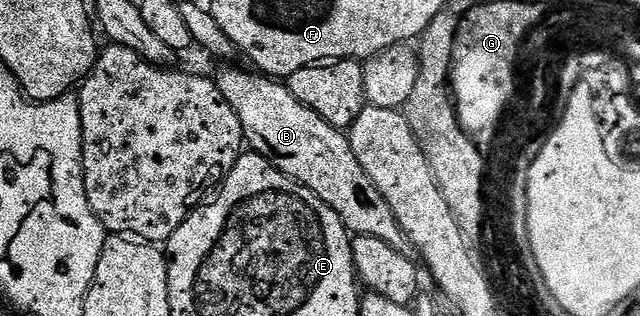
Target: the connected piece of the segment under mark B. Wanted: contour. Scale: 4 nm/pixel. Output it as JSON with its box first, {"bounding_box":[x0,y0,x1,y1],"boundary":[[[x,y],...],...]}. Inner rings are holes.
{"bounding_box":[213,63,413,254],"boundary":[[[227,63],[224,69],[219,69],[213,73],[215,86],[225,95],[229,107],[237,111],[237,119],[241,119],[243,128],[243,140],[254,152],[260,153],[269,164],[282,171],[287,177],[294,179],[297,184],[305,186],[306,189],[312,189],[328,207],[334,211],[339,218],[343,220],[343,226],[352,234],[365,237],[376,237],[389,247],[405,254],[412,252],[413,246],[407,237],[407,232],[400,227],[389,203],[377,191],[373,179],[365,175],[361,163],[357,163],[357,155],[353,155],[353,147],[348,134],[342,129],[335,129],[317,111],[309,111],[305,103],[301,103],[294,95],[288,91],[286,84],[282,80],[272,79],[258,71],[252,71],[250,68],[238,69],[237,66]]]}

